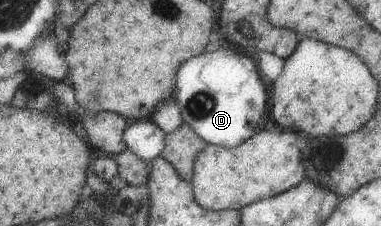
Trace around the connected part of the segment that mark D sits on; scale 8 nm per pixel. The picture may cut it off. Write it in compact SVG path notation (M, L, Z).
M226 44L210 53L195 55L179 67L179 89L173 91L172 100L177 104L181 117L185 124L206 143L232 148L245 142L252 134L263 129L263 117L267 111L265 101L265 87L257 75L253 58L249 59L247 54L241 55L237 50L227 49Z

